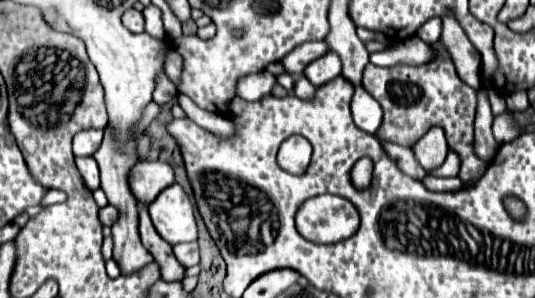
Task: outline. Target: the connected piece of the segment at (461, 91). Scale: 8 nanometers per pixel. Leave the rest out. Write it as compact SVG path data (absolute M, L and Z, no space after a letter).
M441 40L431 46L435 46L435 58L427 64L395 68L377 68L369 64L365 68L363 88L383 106L383 124L377 132L377 138L401 146L411 146L425 134L425 130L429 130L431 126L441 126L445 130L449 148L461 158L459 178L463 182L477 180L487 170L487 162L479 160L473 152L473 120L477 110L477 92L457 76L455 64Z

